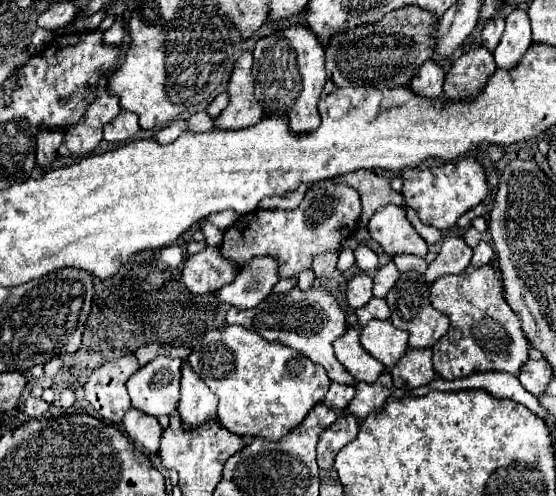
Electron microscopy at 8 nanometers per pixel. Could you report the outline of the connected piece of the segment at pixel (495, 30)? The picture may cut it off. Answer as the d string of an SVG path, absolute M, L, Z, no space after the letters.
M494 18L494 20L488 20L484 24L484 30L482 30L482 44L494 52L494 48L498 46L500 38L502 38L502 32L504 32L504 20L502 18Z

